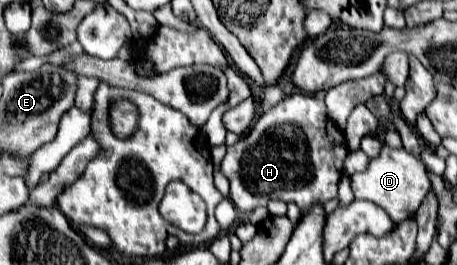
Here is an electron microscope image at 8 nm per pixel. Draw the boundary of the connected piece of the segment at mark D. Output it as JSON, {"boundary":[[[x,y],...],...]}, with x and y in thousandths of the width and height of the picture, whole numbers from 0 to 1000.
{"boundary":[[[838,551],[834,581],[807,611],[799,649],[768,664],[768,709],[781,755],[807,755],[834,777],[856,815],[856,830],[873,845],[908,815],[926,747],[934,740],[934,725],[943,725],[943,679],[912,589],[904,619],[904,581],[895,581],[891,566],[860,566],[851,551]]]}

